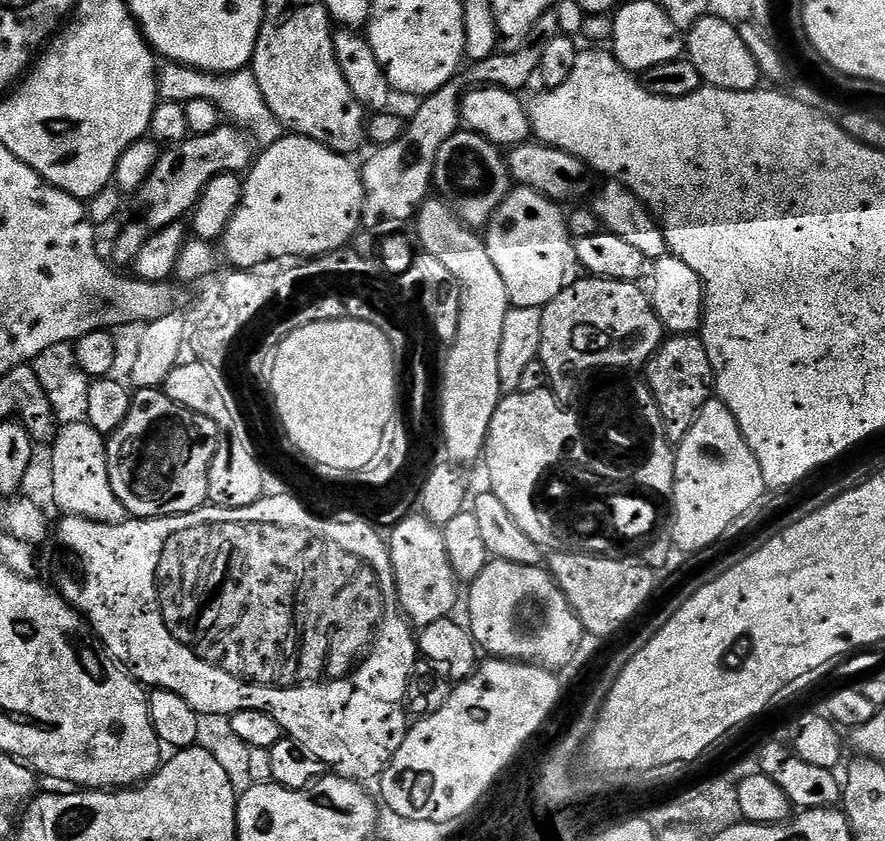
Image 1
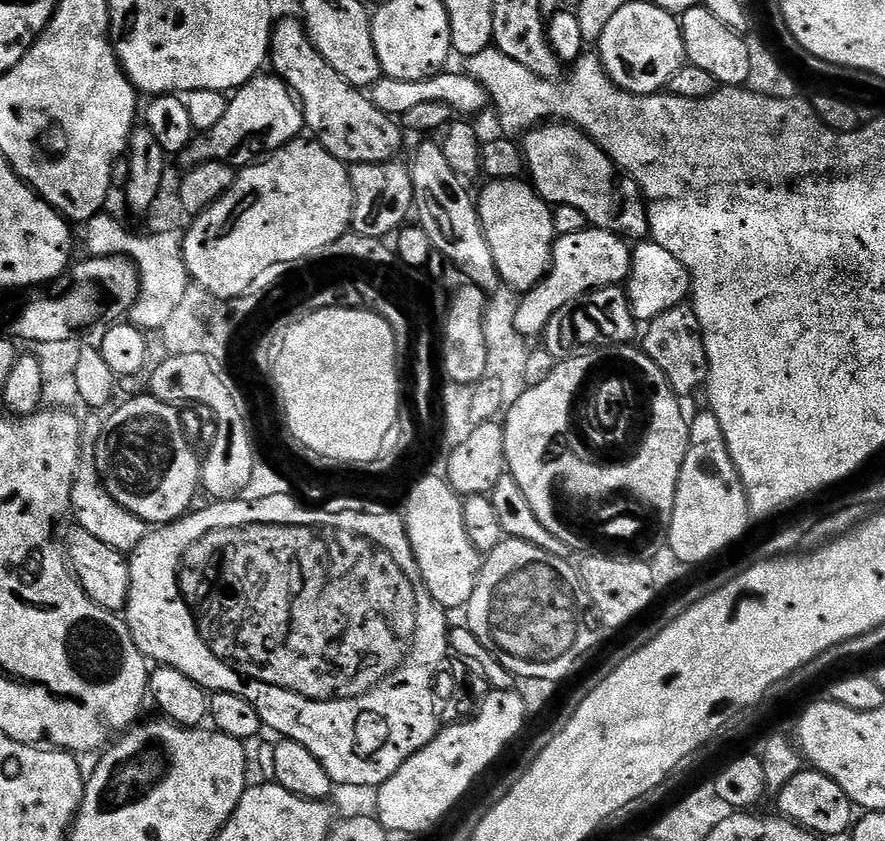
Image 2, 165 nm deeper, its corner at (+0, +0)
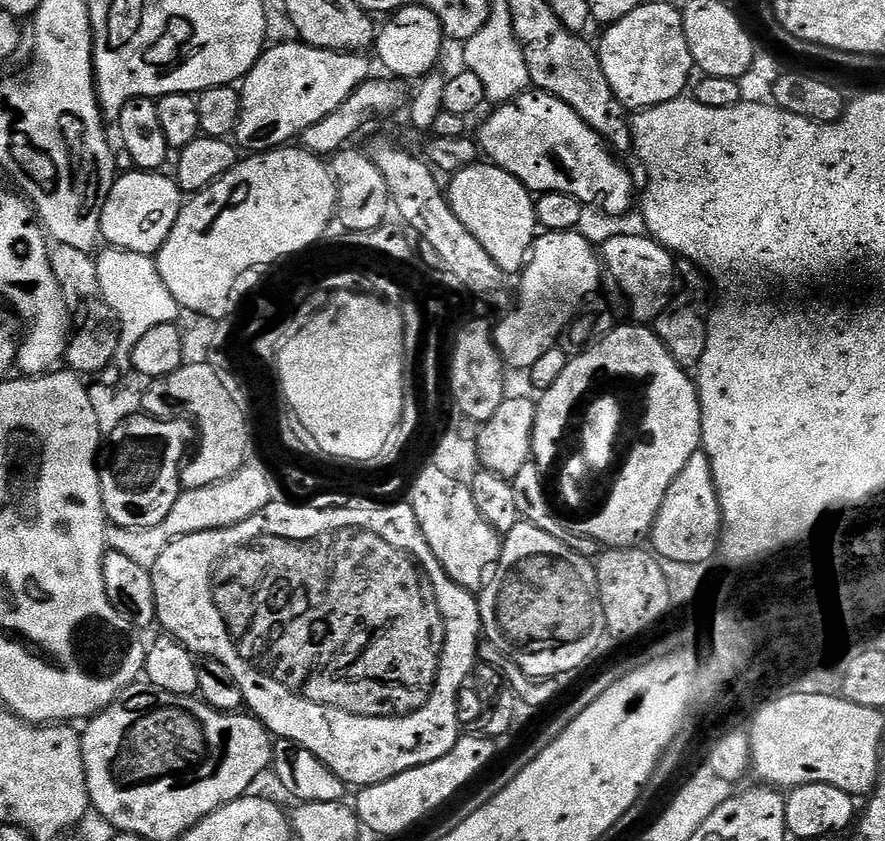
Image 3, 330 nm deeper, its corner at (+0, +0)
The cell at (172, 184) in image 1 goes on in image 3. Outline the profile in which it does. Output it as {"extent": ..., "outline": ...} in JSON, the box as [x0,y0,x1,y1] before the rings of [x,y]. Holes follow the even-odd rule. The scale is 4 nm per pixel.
{"extent":[234,42,369,154],"outline":[[[303,42],[273,43],[265,47],[240,88],[240,117],[234,140],[245,153],[259,154],[283,148],[314,122],[334,114],[346,98],[369,79],[367,55],[331,52]]]}

